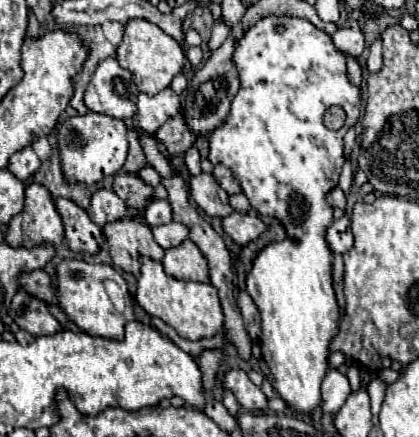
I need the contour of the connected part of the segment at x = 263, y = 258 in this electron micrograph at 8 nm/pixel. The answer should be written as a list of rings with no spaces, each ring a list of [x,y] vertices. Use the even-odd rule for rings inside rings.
[[[264,16],[258,20],[258,24],[248,28],[238,40],[232,64],[238,70],[240,90],[232,100],[226,122],[210,136],[208,160],[230,168],[250,206],[262,216],[278,218],[286,230],[282,242],[270,242],[254,258],[252,270],[246,276],[246,290],[262,316],[260,348],[272,372],[274,390],[298,412],[312,412],[320,406],[320,382],[328,372],[328,344],[338,334],[340,318],[332,290],[332,250],[326,242],[326,230],[334,218],[326,196],[338,186],[344,164],[342,138],[360,116],[362,92],[348,76],[346,54],[334,46],[324,30],[296,16]],[[276,24],[284,24],[286,32],[278,34],[274,30]],[[330,106],[346,108],[346,124],[340,130],[328,130],[324,126],[324,112]]]

